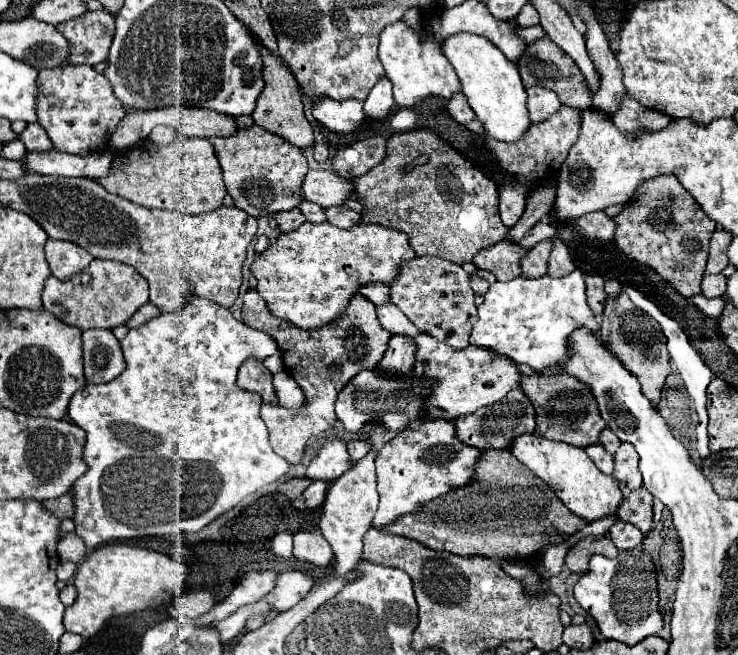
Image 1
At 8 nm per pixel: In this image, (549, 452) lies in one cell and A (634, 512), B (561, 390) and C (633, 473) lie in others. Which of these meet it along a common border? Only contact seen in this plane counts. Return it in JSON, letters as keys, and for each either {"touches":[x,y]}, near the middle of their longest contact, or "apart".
{"A":{"touches":[620,503]},"B":{"touches":[558,441]},"C":{"touches":[618,482]}}

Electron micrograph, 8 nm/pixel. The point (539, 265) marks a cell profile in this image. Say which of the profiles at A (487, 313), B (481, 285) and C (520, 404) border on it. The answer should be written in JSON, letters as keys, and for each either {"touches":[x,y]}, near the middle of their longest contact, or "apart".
{"A":{"touches":[532,279]},"B":"apart","C":"apart"}

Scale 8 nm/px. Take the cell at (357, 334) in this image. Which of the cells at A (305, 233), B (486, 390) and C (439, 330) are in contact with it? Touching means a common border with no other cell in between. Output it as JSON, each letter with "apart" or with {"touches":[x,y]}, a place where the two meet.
{"A":{"touches":[294,323]},"B":{"touches":[380,323]},"C":"apart"}

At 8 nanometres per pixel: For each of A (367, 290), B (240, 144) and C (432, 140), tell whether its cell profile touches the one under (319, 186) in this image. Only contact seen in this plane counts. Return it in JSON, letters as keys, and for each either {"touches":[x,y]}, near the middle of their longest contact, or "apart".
{"A":"apart","B":{"touches":[301,186]},"C":{"touches":[353,188]}}

